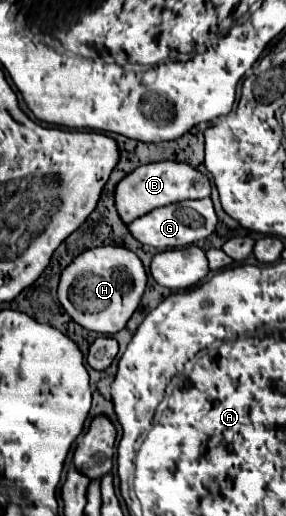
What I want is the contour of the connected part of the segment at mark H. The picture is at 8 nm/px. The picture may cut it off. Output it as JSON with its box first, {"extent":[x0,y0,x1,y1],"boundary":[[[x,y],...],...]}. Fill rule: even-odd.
{"extent":[59,245,147,335],"boundary":[[[103,245],[87,249],[73,259],[69,267],[63,269],[59,281],[59,301],[63,309],[89,331],[103,335],[113,335],[125,327],[135,309],[141,303],[141,297],[147,287],[147,271],[141,259],[119,245]]]}

